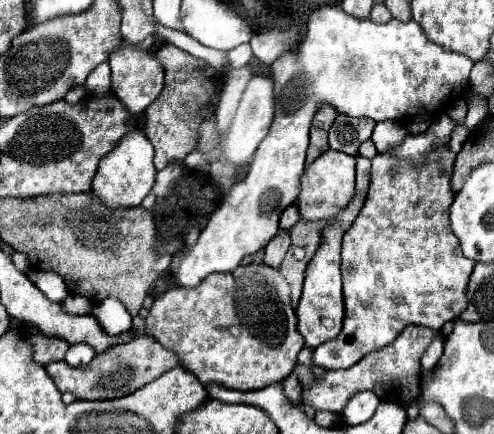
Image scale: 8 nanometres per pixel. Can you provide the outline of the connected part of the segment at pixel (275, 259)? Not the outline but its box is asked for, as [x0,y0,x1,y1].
[264,231,290,269]

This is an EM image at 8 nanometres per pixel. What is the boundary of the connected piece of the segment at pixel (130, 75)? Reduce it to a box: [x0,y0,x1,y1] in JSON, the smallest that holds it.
[108,41,164,115]

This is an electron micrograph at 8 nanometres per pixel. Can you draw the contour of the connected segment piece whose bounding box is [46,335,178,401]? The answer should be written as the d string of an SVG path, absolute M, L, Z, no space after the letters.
M136 337L134 341L126 343L126 345L116 345L106 349L104 353L98 353L88 367L70 367L66 361L56 361L50 363L46 367L46 371L50 373L50 377L54 379L56 387L66 393L70 391L76 399L118 399L118 397L126 397L134 391L138 391L140 387L144 387L146 383L154 381L156 377L160 377L162 373L174 369L178 365L178 357L164 349L158 341L154 341L154 337Z

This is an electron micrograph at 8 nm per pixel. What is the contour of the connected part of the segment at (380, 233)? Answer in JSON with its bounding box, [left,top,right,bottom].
[312,149,474,369]

